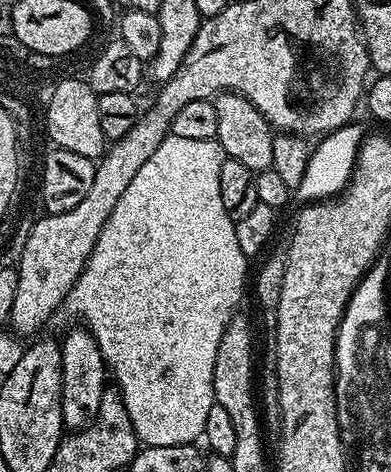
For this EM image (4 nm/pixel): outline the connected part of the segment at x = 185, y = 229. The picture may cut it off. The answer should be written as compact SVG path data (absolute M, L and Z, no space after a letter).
M171 133L143 161L139 173L123 189L123 197L115 201L115 209L111 209L111 217L107 217L107 225L99 233L95 241L95 249L91 249L91 257L87 257L87 265L83 273L75 281L71 293L67 293L63 304L64 314L74 315L88 331L93 334L102 351L103 361L108 374L115 382L116 390L121 392L121 400L127 409L127 417L131 417L131 425L137 434L138 444L147 447L170 447L171 445L196 444L205 434L207 413L215 405L213 398L213 378L215 377L215 357L219 353L219 345L223 341L223 333L227 325L238 314L237 306L241 303L241 294L245 291L245 274L249 271L250 260L239 249L239 241L235 237L237 224L223 209L223 193L219 193L219 169L223 169L226 158L221 142L216 139L207 141L191 141L184 137L175 137Z

